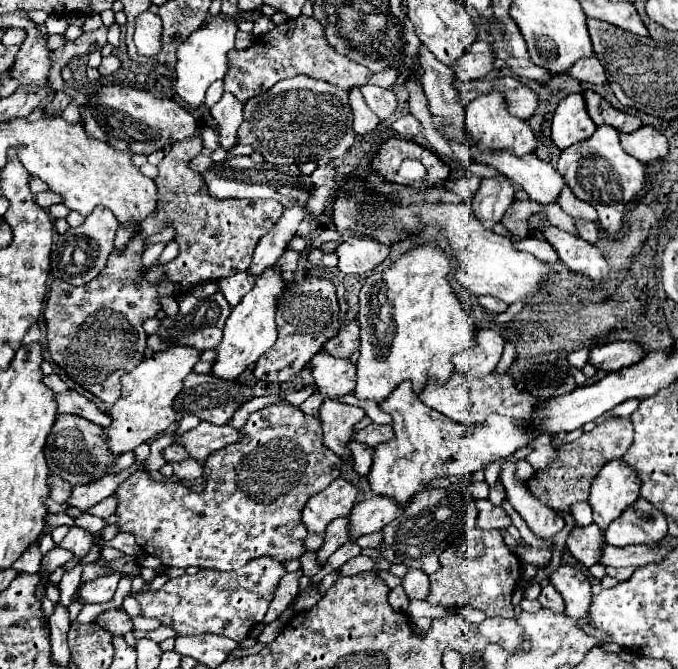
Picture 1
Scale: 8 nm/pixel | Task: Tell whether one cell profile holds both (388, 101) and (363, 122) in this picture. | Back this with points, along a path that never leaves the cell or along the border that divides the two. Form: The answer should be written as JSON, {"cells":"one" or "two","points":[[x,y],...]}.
{"cells":"two","points":[[361,88],[361,92],[364,101],[366,102],[366,105],[381,120]]}

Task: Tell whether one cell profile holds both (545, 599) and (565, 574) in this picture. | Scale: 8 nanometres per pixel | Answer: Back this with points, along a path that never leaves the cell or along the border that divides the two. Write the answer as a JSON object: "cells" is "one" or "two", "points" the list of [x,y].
{"cells":"two","points":[[551,584],[556,588],[556,591],[558,591],[558,593],[562,596],[562,599],[564,600],[564,612]]}

